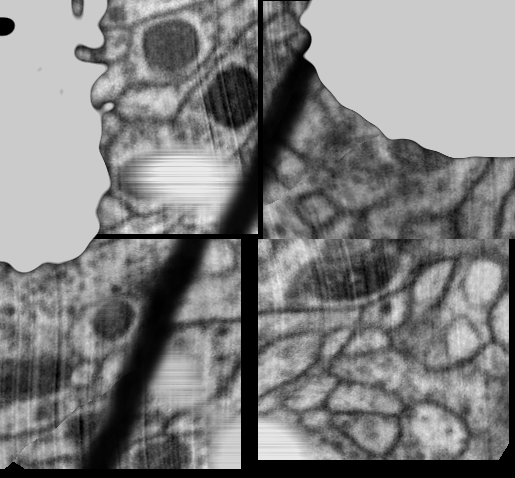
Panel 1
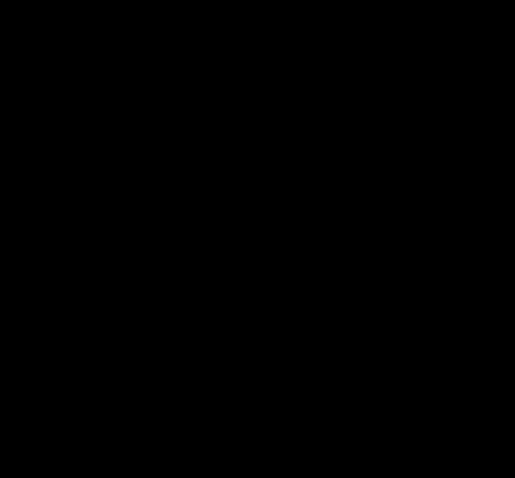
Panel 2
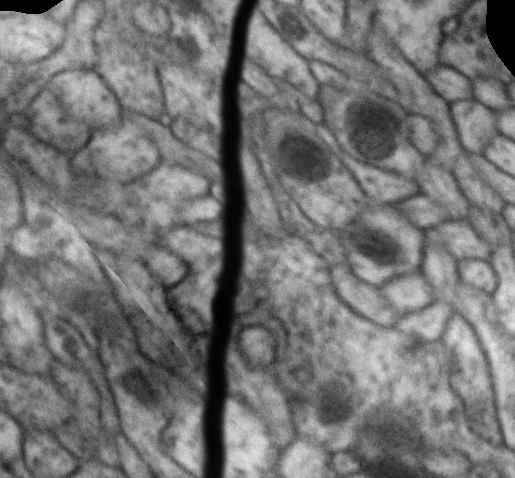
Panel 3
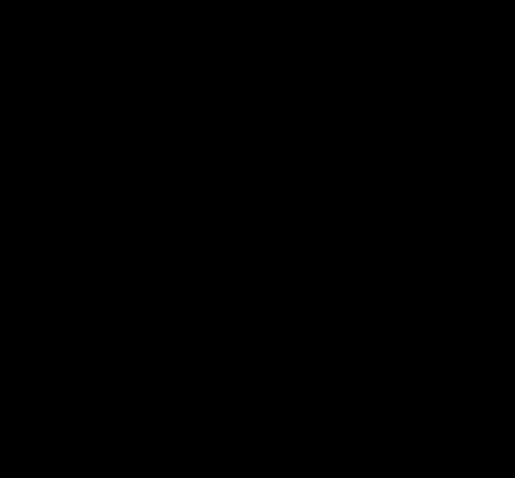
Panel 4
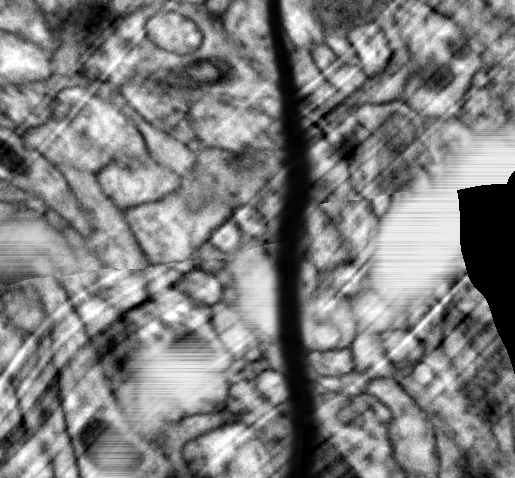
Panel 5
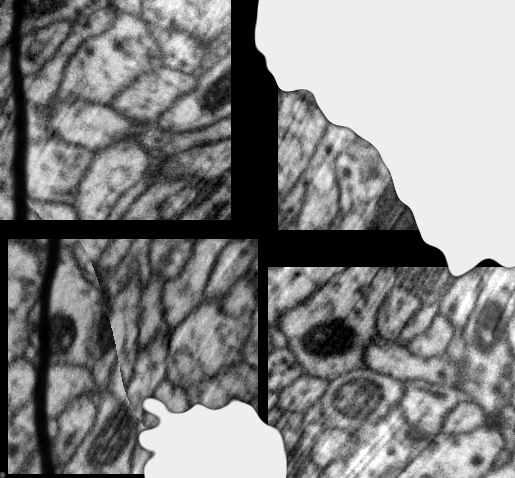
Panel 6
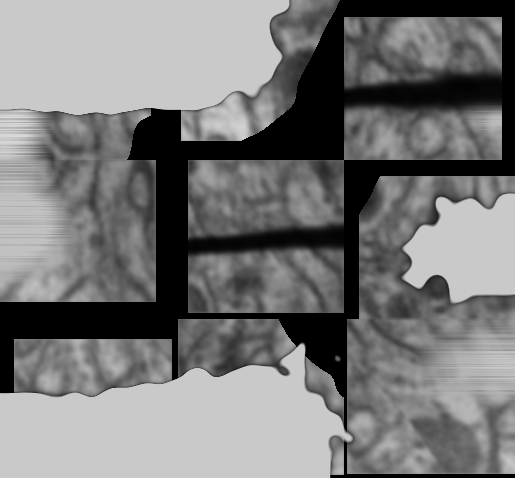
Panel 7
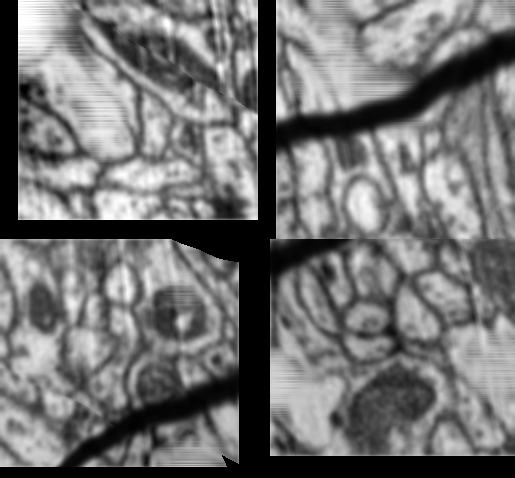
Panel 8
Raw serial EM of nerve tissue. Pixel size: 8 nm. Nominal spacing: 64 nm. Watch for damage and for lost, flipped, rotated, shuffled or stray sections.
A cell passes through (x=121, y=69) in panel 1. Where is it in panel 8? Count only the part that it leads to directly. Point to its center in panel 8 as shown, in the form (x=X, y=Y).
(x=454, y=262)

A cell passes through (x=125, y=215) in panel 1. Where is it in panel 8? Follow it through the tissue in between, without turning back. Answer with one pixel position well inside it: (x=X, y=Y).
(x=366, y=318)

